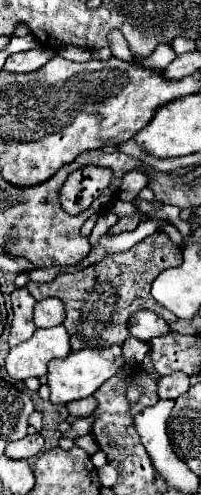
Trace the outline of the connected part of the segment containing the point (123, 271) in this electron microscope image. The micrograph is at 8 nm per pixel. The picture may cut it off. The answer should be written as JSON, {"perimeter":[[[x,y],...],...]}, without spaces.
{"perimeter":[[[154,232],[152,236],[144,238],[136,246],[132,246],[126,252],[108,254],[100,262],[82,268],[74,274],[62,274],[54,278],[52,282],[28,282],[26,288],[36,300],[56,296],[66,306],[66,320],[64,328],[70,334],[70,346],[74,352],[84,348],[110,348],[110,346],[122,346],[124,340],[130,336],[126,328],[126,320],[130,314],[134,314],[140,308],[148,308],[156,312],[167,323],[176,321],[178,318],[164,306],[160,306],[152,294],[150,284],[154,278],[166,270],[182,262],[182,248],[176,246],[168,234]]]}

